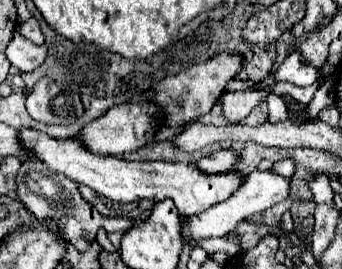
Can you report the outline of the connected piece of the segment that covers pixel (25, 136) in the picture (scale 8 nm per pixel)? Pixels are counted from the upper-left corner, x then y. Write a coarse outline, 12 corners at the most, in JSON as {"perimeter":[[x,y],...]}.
{"perimeter":[[19,128],[51,172],[115,202],[171,198],[181,216],[227,200],[237,172],[129,162]]}

